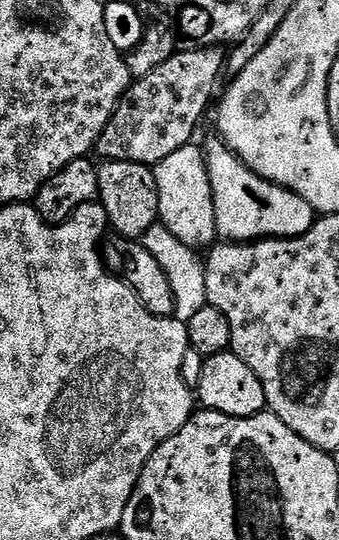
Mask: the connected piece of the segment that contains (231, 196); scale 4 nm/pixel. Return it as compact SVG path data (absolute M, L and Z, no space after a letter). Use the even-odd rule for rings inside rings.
M213 136L204 145L206 171L212 188L217 237L227 242L257 242L264 238L295 238L314 227L316 212L296 192L272 184L249 170L221 137Z

